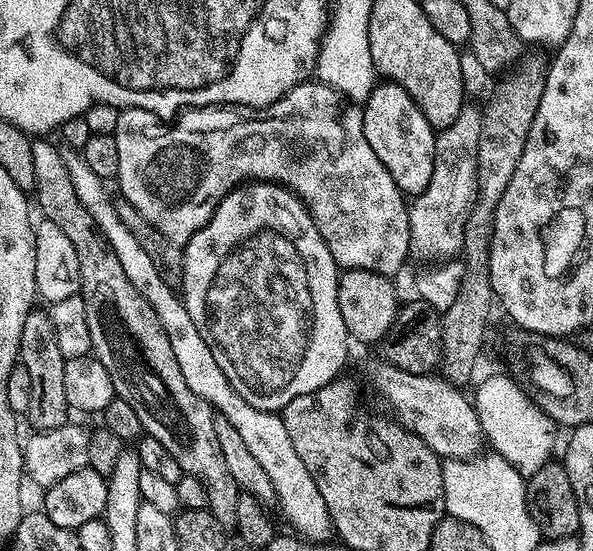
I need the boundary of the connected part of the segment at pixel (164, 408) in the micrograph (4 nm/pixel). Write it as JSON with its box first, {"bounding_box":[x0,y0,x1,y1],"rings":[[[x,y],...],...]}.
{"bounding_box":[32,137,241,529],"rings":[[[36,137],[32,139],[32,152],[34,153],[34,203],[40,206],[40,215],[45,219],[54,221],[66,238],[74,245],[78,253],[78,273],[80,274],[80,296],[86,305],[86,325],[90,325],[90,341],[92,342],[91,354],[95,355],[102,365],[106,365],[106,373],[110,373],[110,381],[114,385],[117,396],[126,401],[138,413],[138,421],[142,421],[144,431],[150,437],[158,437],[166,450],[182,465],[185,475],[198,477],[208,494],[207,508],[225,529],[236,526],[236,510],[241,497],[241,490],[236,486],[230,469],[226,467],[226,457],[222,455],[222,448],[218,445],[218,437],[214,434],[214,421],[217,416],[214,408],[207,403],[190,385],[186,385],[182,377],[182,369],[178,369],[178,360],[174,358],[174,349],[170,349],[170,337],[166,337],[166,329],[162,329],[162,321],[158,321],[158,313],[150,309],[150,301],[130,285],[130,280],[122,270],[122,264],[110,249],[110,241],[102,233],[102,229],[90,217],[86,205],[78,199],[74,191],[74,181],[70,181],[70,169],[66,169],[64,151],[59,146],[51,143],[51,138]]]}

